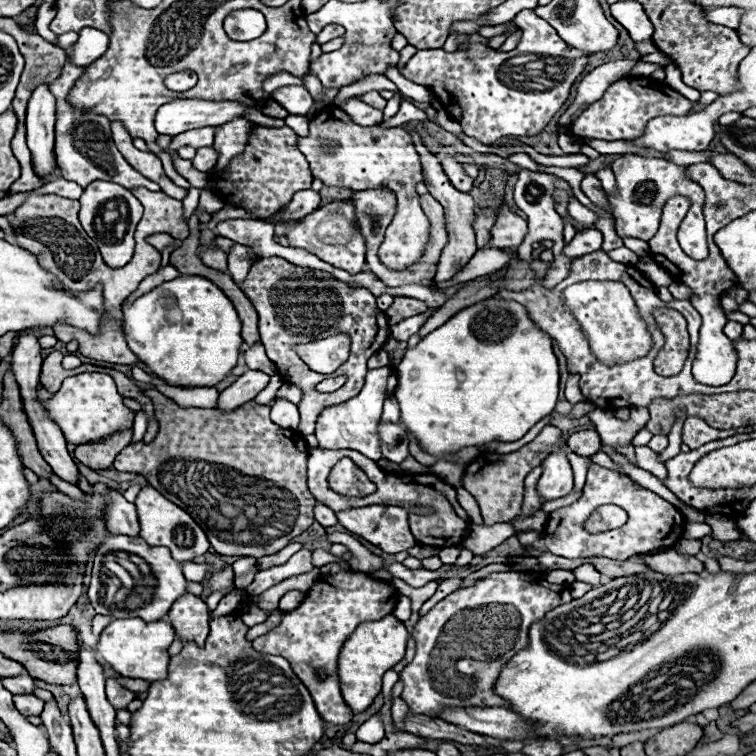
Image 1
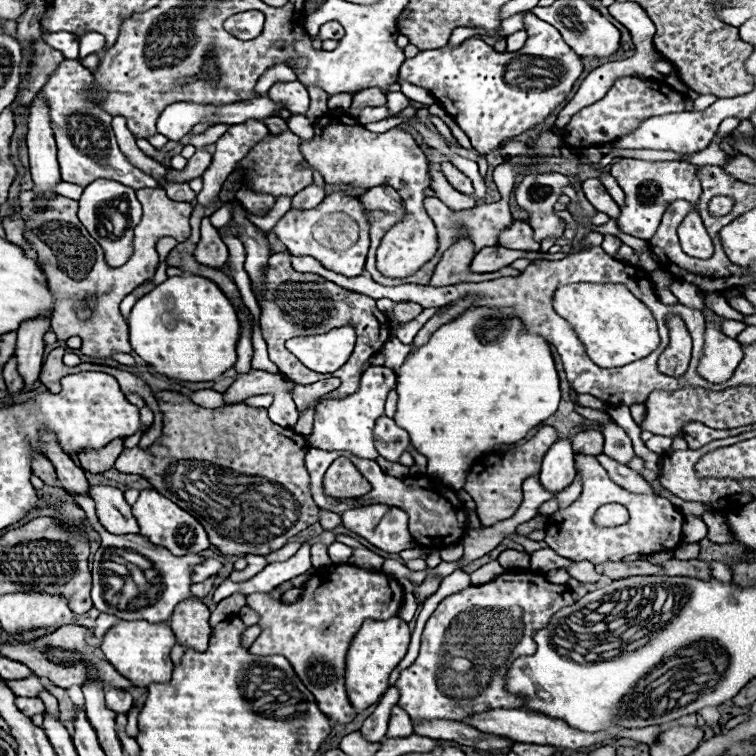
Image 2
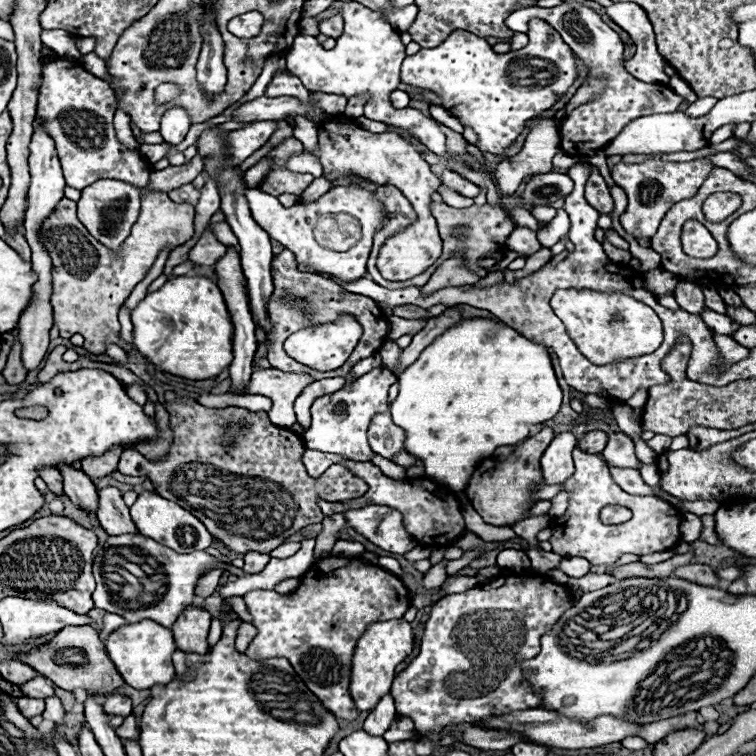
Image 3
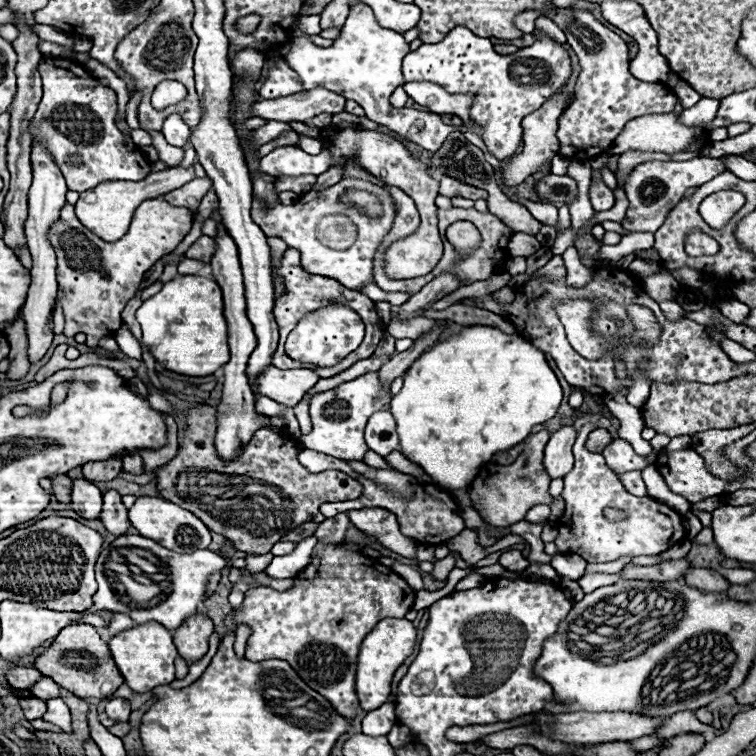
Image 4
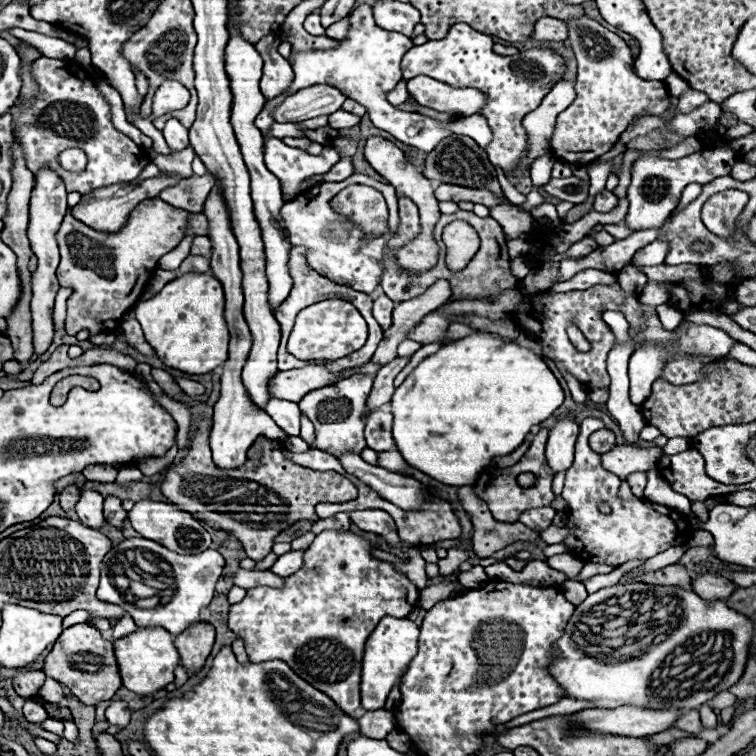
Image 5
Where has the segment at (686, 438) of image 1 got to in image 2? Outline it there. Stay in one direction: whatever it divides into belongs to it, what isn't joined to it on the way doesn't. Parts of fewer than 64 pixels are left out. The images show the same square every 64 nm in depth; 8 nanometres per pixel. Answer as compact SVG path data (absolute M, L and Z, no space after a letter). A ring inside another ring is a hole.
M700 422L684 424L684 440L688 442L690 448L702 448L704 444L708 444L712 440L720 440L720 438L728 438L728 436L736 436L736 432L734 430L714 430Z

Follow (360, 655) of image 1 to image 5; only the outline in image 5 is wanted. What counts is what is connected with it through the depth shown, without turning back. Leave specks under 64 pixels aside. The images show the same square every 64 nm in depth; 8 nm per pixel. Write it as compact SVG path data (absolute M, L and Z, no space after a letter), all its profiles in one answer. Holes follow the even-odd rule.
M382 618L374 632L368 636L362 658L362 676L360 676L360 694L362 708L378 710L384 708L384 702L394 684L400 682L402 672L408 668L412 658L418 652L418 626L408 618Z

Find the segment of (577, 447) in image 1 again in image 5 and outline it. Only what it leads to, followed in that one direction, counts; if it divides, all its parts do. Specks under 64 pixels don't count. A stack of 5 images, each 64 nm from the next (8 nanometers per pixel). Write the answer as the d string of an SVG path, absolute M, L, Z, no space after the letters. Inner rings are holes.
M606 428L596 430L596 432L590 436L590 448L592 448L594 452L604 454L604 452L612 450L614 446L616 446L616 438L614 438L614 434L612 434L610 430L606 430Z

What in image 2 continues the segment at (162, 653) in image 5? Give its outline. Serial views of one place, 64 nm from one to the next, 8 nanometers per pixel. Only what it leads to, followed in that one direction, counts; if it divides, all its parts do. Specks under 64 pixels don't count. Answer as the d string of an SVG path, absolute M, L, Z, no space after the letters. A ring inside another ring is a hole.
M120 620L114 624L100 644L106 660L134 686L150 686L152 682L166 682L172 674L170 648L176 644L174 632L166 622L150 624L146 620Z

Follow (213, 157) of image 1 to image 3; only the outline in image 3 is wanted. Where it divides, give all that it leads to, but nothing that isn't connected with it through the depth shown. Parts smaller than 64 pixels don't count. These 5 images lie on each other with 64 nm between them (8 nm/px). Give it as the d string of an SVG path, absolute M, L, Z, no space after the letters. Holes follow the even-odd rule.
M196 154L188 164L184 166L168 166L164 170L158 170L158 172L152 172L150 176L150 184L146 188L152 188L152 190L162 190L162 192L168 192L168 190L174 190L182 184L188 184L192 182L200 172L204 172L204 158L200 154Z

